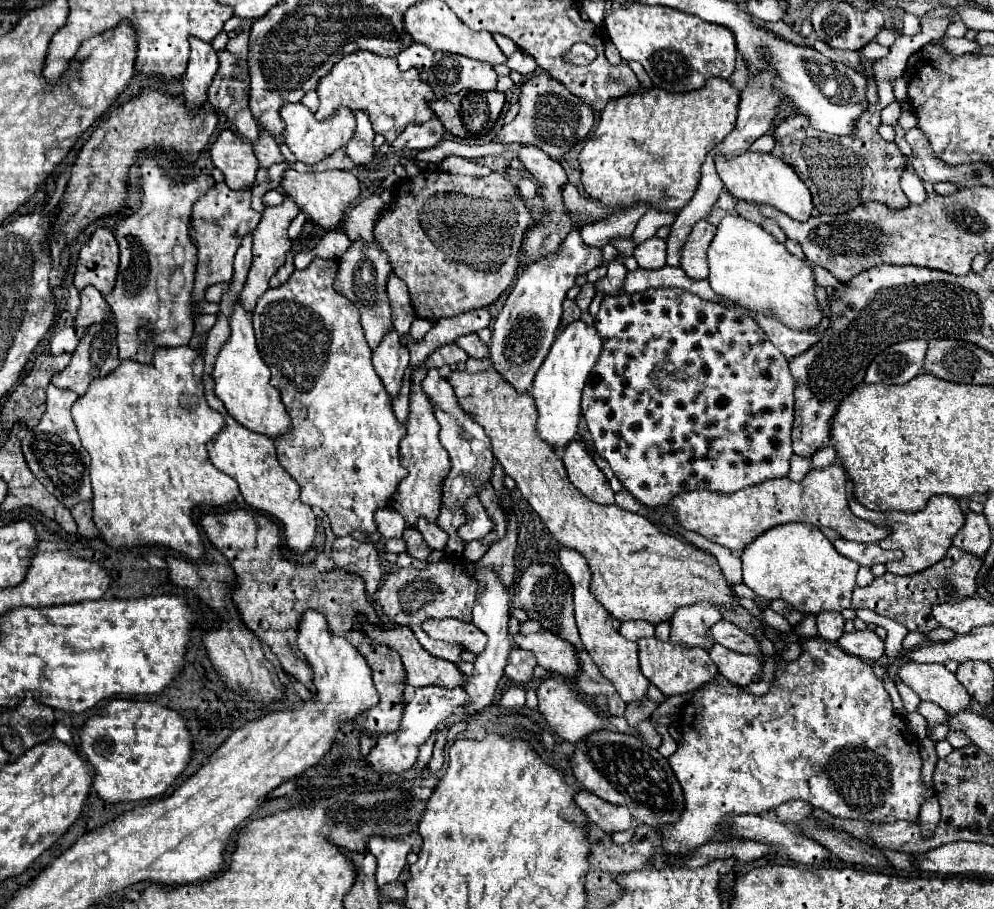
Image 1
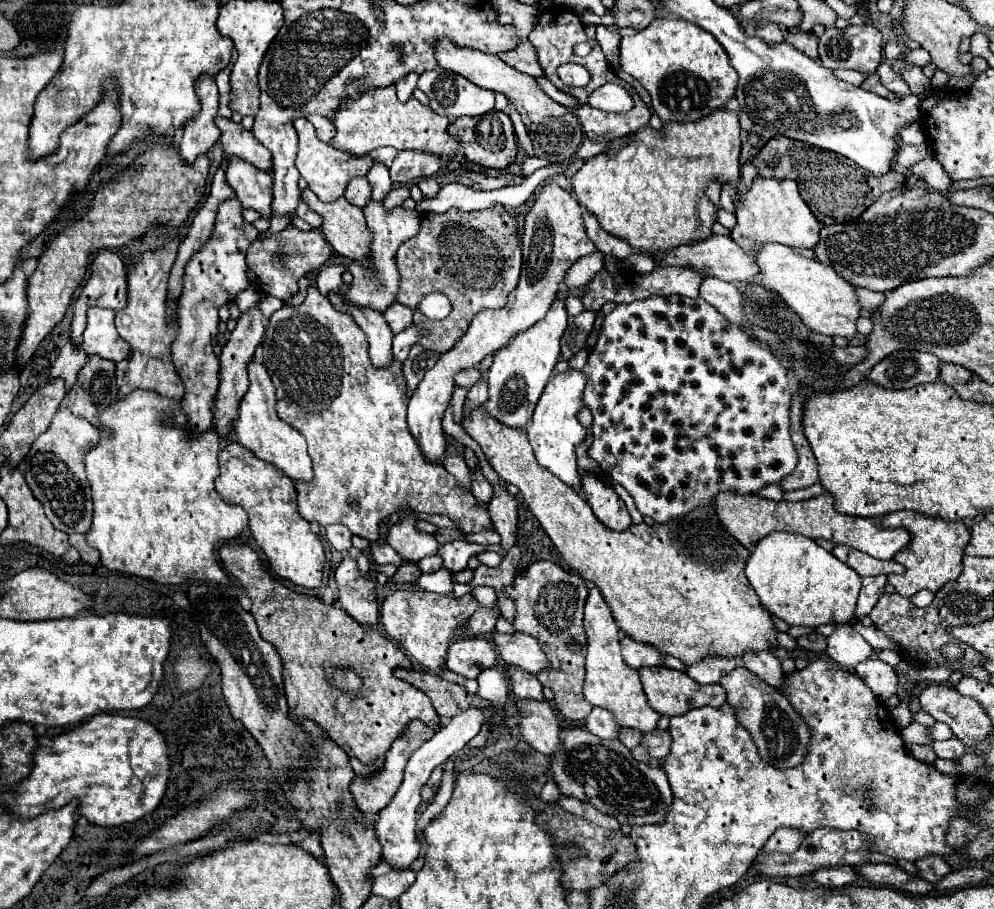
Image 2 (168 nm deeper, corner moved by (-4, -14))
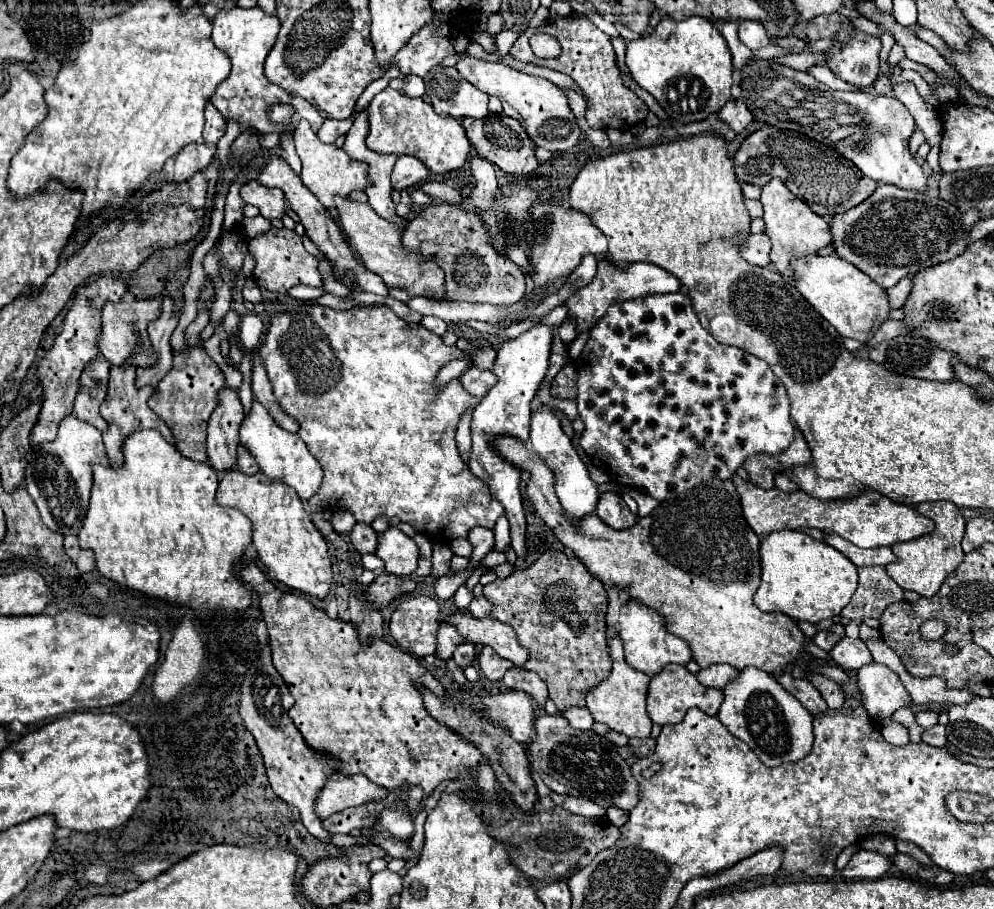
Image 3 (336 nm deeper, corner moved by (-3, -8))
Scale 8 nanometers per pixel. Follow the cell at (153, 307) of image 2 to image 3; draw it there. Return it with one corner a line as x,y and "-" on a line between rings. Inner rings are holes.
125,363
125,365
119,365
119,367
111,367
111,377
109,377
109,391
107,391
107,397
101,405
101,417
109,423
107,431
103,433
103,443
105,443
105,451
107,451
107,457
109,457
109,463
113,467
117,465
123,465
123,453
121,453
121,445
125,441
127,435
131,435
133,431
137,429
157,429
161,431
161,435
173,443
173,435
171,435
171,429
165,425
165,421
153,413
153,409
149,407
149,399
151,395
157,391
153,385
147,385
147,387
137,387
135,385
135,365
131,363

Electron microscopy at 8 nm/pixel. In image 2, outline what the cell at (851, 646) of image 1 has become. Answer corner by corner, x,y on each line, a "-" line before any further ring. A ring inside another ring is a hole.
868,659
868,661
858,663
856,675
864,679
864,683
872,689
872,693
880,701
886,701
898,693
898,675
894,667
886,665
880,659

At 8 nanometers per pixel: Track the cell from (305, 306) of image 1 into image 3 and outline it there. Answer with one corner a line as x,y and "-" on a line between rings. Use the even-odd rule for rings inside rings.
301,301
301,303
289,303
287,311
271,321
271,327
267,331
267,341
261,345
259,349
263,361
265,361
265,369
269,375
269,381
273,385
273,395
279,403
279,407
293,417
299,423
299,437
305,441
305,445
309,447
311,455
319,461
319,465
325,471
323,483
319,487
319,491
307,501
311,513
335,513
335,511
351,511
355,515
355,519
359,523
373,523
373,519
377,517
399,517
401,521
411,523
417,531
425,533
427,537
431,537
431,541
435,543
449,543
455,537
465,537
469,533
471,527
481,525
481,527
495,527
495,521
503,515
501,505
491,497
491,493
485,489
485,483
479,477
473,477
469,467
463,463
463,459
457,453
457,443
455,443
455,429
457,429
457,421
465,409
465,405
477,405
477,397
469,395
463,385
459,383
459,379
451,381
445,389
437,389
433,385
435,375
439,373
439,369
447,363
453,361
457,357
461,357
463,353
457,347
447,347
441,337
429,333
423,325
419,323
409,323
399,319
387,305
377,303
377,305
355,305
351,309
339,311
339,309
331,309
331,307
323,307
319,303
313,301

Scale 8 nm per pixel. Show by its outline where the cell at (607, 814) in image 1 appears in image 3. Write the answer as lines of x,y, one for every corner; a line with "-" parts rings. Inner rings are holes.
551,793
551,799
555,805
561,805
563,809
569,809
575,815
583,815
583,817
605,817
605,809
589,799
581,799
581,797
571,797
571,795
559,795
559,793

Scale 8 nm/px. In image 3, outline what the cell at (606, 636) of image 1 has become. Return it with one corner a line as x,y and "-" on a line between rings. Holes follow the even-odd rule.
613,635
613,637
607,641
607,649
609,649
609,659
611,659
613,667
611,667
609,675
585,695
587,709
591,711
591,715
595,717
595,721
609,725
613,731
625,733
627,737
645,739
645,737
649,737
651,725
653,725
653,723
651,723
651,717
647,715
647,709
645,709
649,675
645,675
645,673
641,673
641,671
635,671
633,667
629,667
629,665
625,663
623,645
621,645
621,637
619,637
619,635

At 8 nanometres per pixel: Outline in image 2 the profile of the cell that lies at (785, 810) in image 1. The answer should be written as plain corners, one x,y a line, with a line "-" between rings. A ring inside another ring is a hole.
782,827
768,839
762,853
794,853
800,847
800,843
804,841
804,837
806,835
798,833
796,829

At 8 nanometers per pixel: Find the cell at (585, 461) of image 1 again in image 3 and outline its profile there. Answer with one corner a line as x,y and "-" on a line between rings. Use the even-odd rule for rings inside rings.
611,491
599,495
595,513
601,517
601,521
605,521
613,529
627,529
637,521
635,515
629,511
627,503
617,493

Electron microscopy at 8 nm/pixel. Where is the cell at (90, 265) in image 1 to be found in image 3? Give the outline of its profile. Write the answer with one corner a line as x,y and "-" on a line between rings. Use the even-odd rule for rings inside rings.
99,275
91,283
77,289
77,293
73,297
73,305
65,315
63,331
57,335
55,345
47,351
47,355
39,361
39,367
37,367
37,377
43,385
45,401
43,401
37,425
31,433
31,445
53,441
53,437
57,437
57,425
59,425
61,417
65,417
65,413
71,413
71,409
73,409
81,371
85,369
85,365
89,361
101,357
101,353
97,353
97,347
95,347
97,329
101,327
99,325
101,307
105,305
105,301
121,301
125,291
127,291
127,285
123,279
105,277
105,275

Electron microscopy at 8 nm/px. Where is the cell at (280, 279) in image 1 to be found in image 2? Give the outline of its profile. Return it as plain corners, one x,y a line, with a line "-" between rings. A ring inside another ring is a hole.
288,225
280,233
260,233
258,239
250,245
250,251
246,255
246,259
254,259
252,269
256,273
262,293
274,295
282,301
296,295
298,293
298,279
308,275
310,271
320,269
328,261
328,257
330,257
330,245
316,229
300,231
294,225

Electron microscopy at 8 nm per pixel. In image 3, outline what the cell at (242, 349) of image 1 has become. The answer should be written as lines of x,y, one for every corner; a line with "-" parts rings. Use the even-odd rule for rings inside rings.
253,399
251,411
247,413
247,417
239,429
239,439
241,439
241,445
253,455
259,469
267,477
285,481
287,485
291,485
297,491
297,495
301,499
309,499
319,489
321,479
323,479
323,469
317,465
317,461
309,453
307,445
301,441
301,437
297,433
285,431
257,399

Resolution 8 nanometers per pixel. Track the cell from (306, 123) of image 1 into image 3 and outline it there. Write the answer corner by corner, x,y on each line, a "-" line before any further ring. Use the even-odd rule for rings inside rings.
301,119
299,125
295,127
293,139
295,139
297,155
301,157
301,163
303,163
301,181
325,207
335,207
333,197
337,195
345,197
355,189
367,187
367,165
361,161
353,161
343,149
319,141
317,133
311,129
311,125
305,119

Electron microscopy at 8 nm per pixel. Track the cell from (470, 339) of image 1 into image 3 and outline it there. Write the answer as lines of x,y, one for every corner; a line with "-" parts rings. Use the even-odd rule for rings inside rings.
467,409
457,425
457,449
465,463
469,463
469,455
471,455
471,417
473,411

